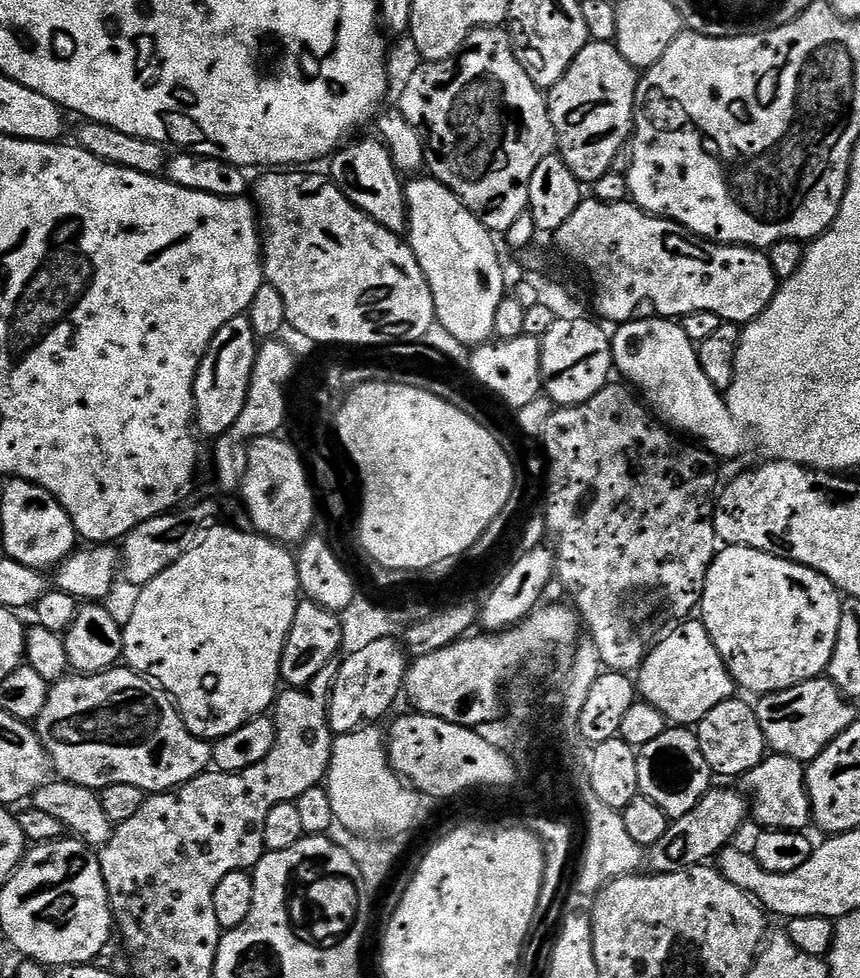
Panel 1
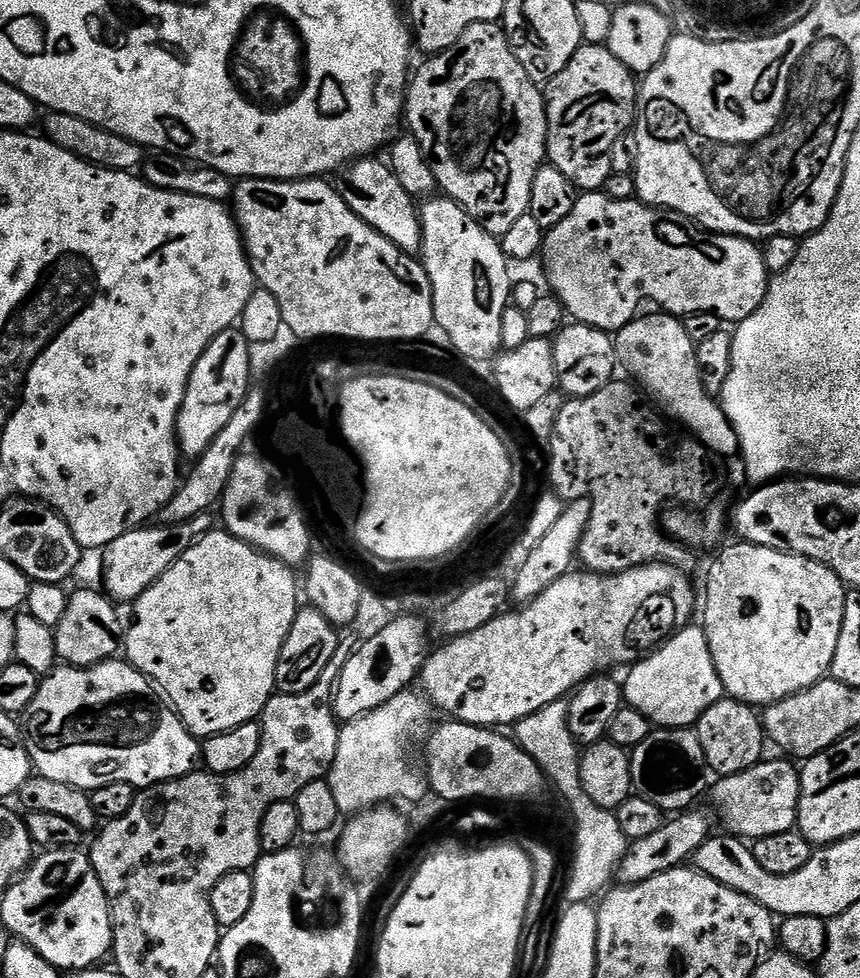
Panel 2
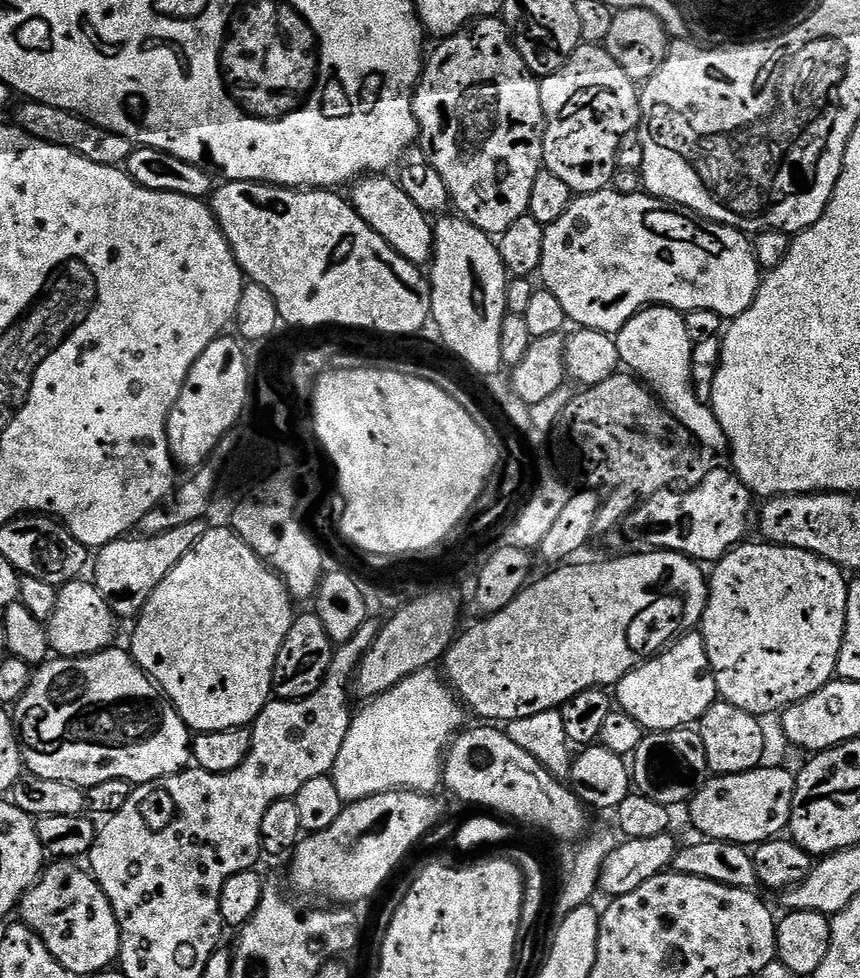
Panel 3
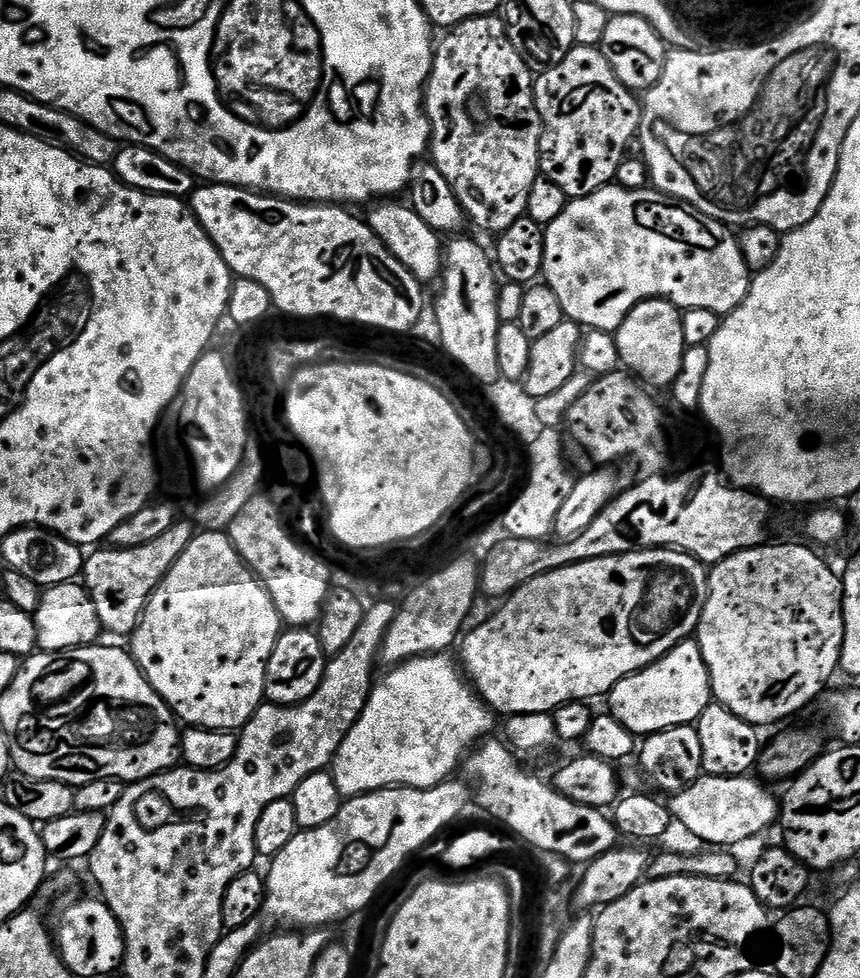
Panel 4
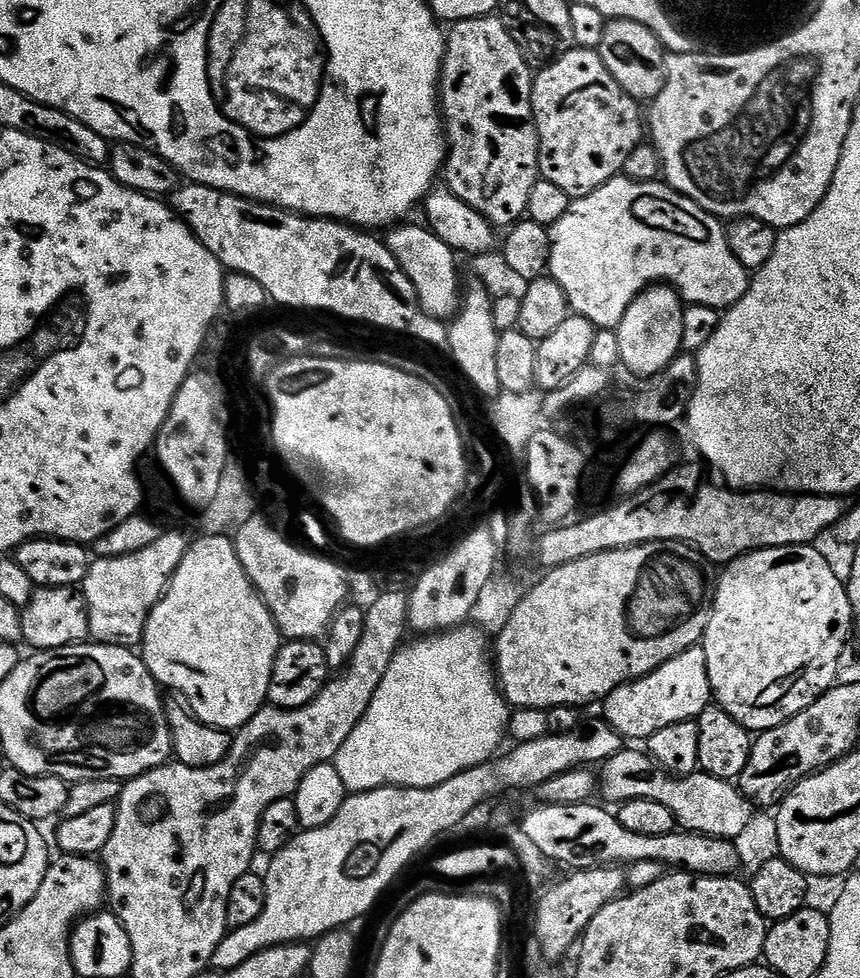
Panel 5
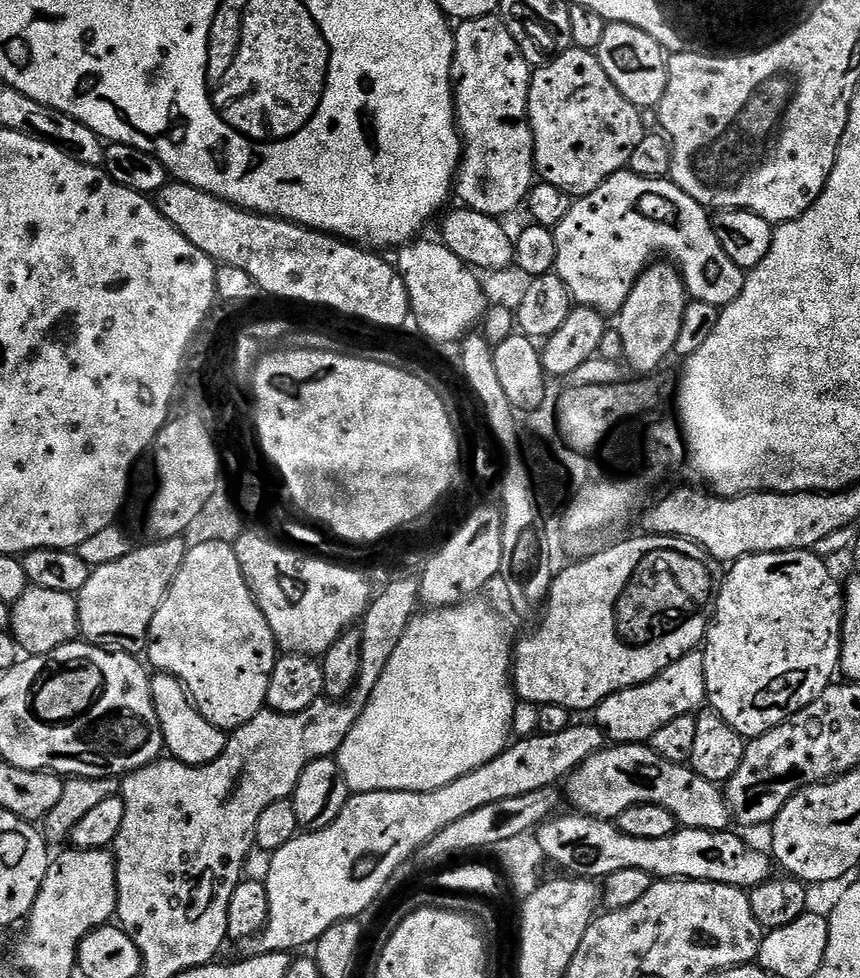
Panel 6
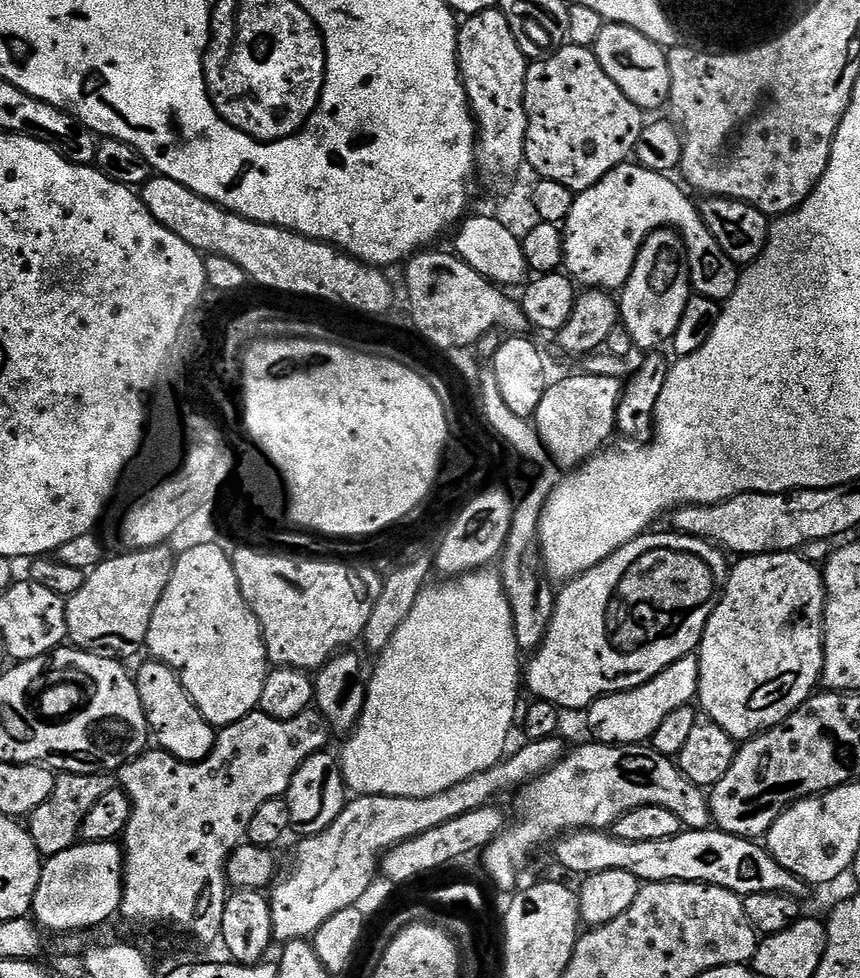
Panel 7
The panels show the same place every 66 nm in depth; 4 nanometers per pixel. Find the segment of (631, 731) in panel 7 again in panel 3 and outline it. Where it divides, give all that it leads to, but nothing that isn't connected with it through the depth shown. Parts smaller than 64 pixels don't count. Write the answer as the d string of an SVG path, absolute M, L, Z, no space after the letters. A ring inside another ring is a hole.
M693 630L677 639L667 650L627 672L615 685L614 700L619 711L630 714L648 732L661 732L695 725L718 699L704 637Z

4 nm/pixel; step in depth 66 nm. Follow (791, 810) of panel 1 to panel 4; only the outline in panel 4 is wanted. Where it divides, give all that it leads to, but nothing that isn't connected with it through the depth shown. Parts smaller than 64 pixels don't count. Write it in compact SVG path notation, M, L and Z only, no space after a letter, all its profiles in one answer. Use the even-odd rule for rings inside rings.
M701 775L686 790L671 797L673 821L681 824L692 836L705 840L708 846L732 846L744 844L760 836L771 824L777 823L782 807L778 796L771 792L767 783L747 776Z

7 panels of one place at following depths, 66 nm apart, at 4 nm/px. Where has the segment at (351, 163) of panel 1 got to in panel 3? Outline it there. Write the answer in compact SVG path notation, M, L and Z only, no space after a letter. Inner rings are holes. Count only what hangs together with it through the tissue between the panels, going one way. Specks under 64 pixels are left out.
M368 174L357 179L351 185L352 209L402 258L417 266L427 265L432 259L433 225L426 213L414 206L410 194L406 194L395 179L388 179L392 178L384 174Z

